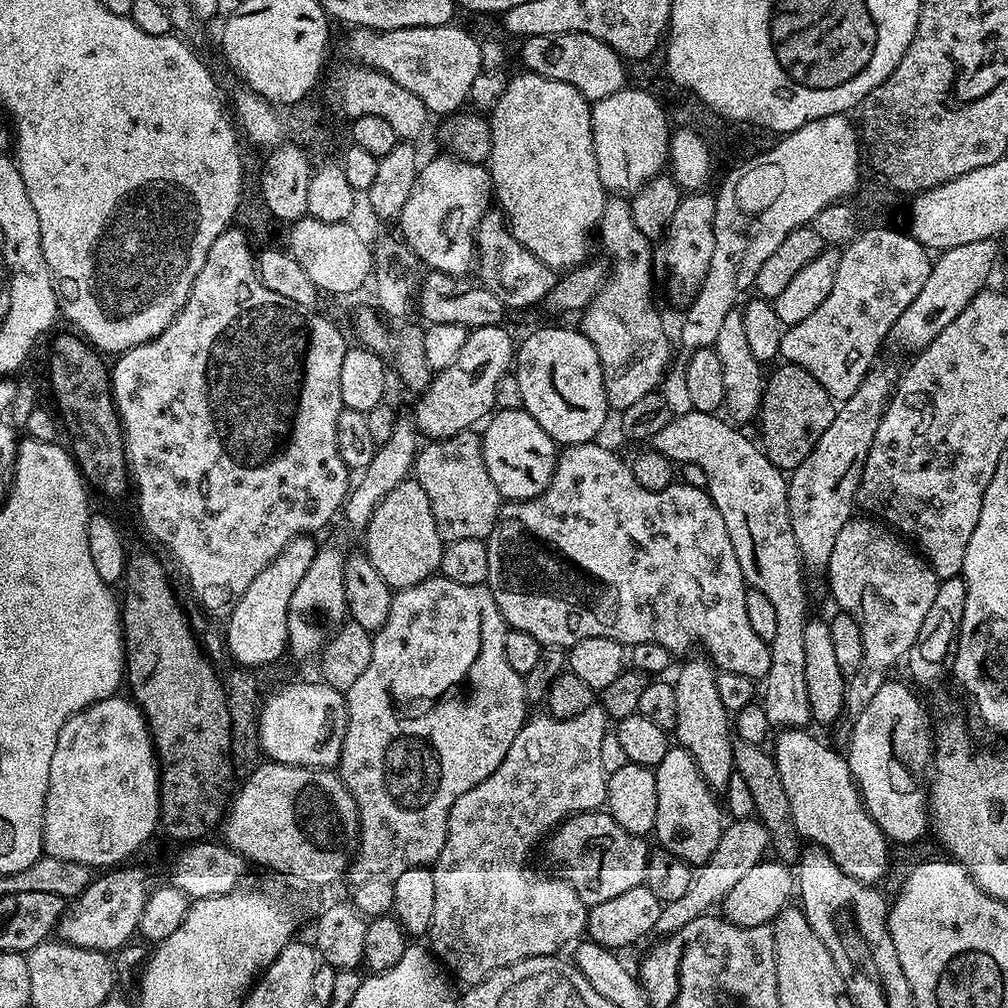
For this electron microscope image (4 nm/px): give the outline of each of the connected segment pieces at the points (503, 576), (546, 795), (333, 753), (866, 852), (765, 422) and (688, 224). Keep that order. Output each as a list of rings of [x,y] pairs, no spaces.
[[[589,442],[586,444],[569,444],[556,457],[556,469],[552,474],[552,480],[549,481],[544,492],[538,494],[529,500],[509,500],[501,503],[500,513],[494,522],[494,530],[490,530],[486,541],[486,570],[488,571],[488,579],[486,587],[488,593],[492,595],[494,602],[505,624],[514,630],[520,630],[526,634],[530,634],[530,638],[534,638],[541,646],[558,646],[562,649],[573,648],[578,642],[582,642],[582,638],[614,638],[619,644],[631,646],[633,644],[641,644],[642,642],[658,642],[662,646],[666,646],[666,650],[673,654],[679,652],[688,652],[695,644],[701,644],[708,653],[707,659],[721,672],[733,672],[734,674],[746,674],[746,678],[750,678],[753,682],[763,681],[764,676],[770,670],[770,650],[768,649],[768,641],[758,638],[758,634],[754,634],[750,622],[746,615],[746,594],[748,593],[748,585],[744,583],[744,575],[742,574],[742,566],[738,566],[738,554],[734,554],[734,546],[730,542],[730,534],[726,534],[726,522],[722,522],[722,514],[718,514],[718,510],[714,506],[714,502],[709,498],[707,491],[703,487],[695,488],[692,482],[674,482],[666,490],[646,490],[646,486],[638,486],[638,482],[634,478],[631,467],[627,463],[624,464],[611,452],[608,448],[603,448],[600,442]]]
[[[600,706],[561,720],[547,714],[534,716],[520,727],[498,770],[454,802],[448,815],[446,846],[442,846],[442,854],[431,865],[434,914],[426,944],[441,965],[464,986],[482,982],[494,970],[526,958],[555,956],[561,951],[559,948],[575,945],[588,926],[589,905],[578,898],[567,880],[543,880],[534,869],[528,868],[527,860],[532,847],[540,839],[541,843],[556,825],[579,812],[597,811],[605,803],[608,781],[600,751],[604,748],[604,723],[609,723],[610,717]]]
[[[315,682],[316,684],[284,684],[272,697],[263,701],[260,709],[260,746],[263,755],[269,761],[278,764],[289,764],[290,766],[298,766],[299,768],[323,768],[325,770],[332,770],[340,763],[340,747],[342,746],[342,738],[344,731],[348,725],[348,701],[345,693],[334,690],[329,684],[323,682]]]
[[[786,728],[777,736],[780,737],[776,740],[774,755],[776,757],[776,765],[778,766],[778,778],[782,778],[782,790],[786,790],[786,802],[790,802],[790,814],[794,818],[794,826],[799,830],[801,837],[803,837],[809,845],[822,848],[825,852],[828,852],[830,858],[834,858],[836,865],[838,865],[850,878],[860,880],[863,884],[870,885],[875,885],[877,882],[880,882],[876,880],[882,879],[888,872],[888,848],[890,849],[890,841],[888,837],[882,834],[882,830],[876,825],[874,818],[870,818],[870,814],[864,805],[864,800],[860,796],[860,790],[856,786],[856,780],[852,776],[852,771],[850,770],[847,759],[845,759],[841,753],[839,756],[834,749],[827,748],[818,737],[811,736],[811,734],[808,733],[808,730],[805,730],[804,728]]]
[[[781,363],[781,368],[769,373],[765,381],[764,394],[758,413],[760,436],[764,452],[774,462],[774,466],[781,470],[797,468],[814,450],[818,438],[826,434],[830,422],[834,422],[834,414],[838,407],[837,401],[810,374],[810,370],[802,370],[797,364]]]
[[[693,191],[681,195],[678,210],[670,218],[668,229],[663,234],[664,260],[668,263],[668,300],[673,309],[683,310],[694,302],[706,274],[710,270],[710,258],[714,258],[714,210],[715,195],[707,191]]]

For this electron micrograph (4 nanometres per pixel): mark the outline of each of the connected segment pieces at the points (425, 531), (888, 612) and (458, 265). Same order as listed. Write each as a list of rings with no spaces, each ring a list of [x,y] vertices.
[[[415,478],[394,486],[394,490],[390,490],[382,502],[378,502],[362,539],[374,570],[382,574],[388,587],[393,590],[409,588],[437,575],[445,546],[438,528],[434,526],[430,498],[426,498],[426,490],[422,490]]]
[[[862,517],[848,520],[834,542],[830,562],[826,566],[828,582],[836,605],[841,611],[850,613],[862,631],[863,666],[851,677],[844,689],[844,710],[847,715],[855,716],[870,706],[871,699],[888,679],[890,667],[899,659],[907,657],[917,640],[926,613],[930,610],[937,594],[939,580],[928,561],[925,560],[905,539],[879,521]]]
[[[451,154],[443,155],[434,157],[417,171],[414,190],[410,190],[410,198],[398,218],[398,236],[410,246],[421,265],[434,272],[464,278],[474,268],[476,227],[489,211],[494,196],[492,180],[484,164],[471,164]]]

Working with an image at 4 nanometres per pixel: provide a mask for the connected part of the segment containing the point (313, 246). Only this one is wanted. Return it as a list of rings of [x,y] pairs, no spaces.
[[[307,215],[289,227],[292,229],[288,232],[287,251],[292,253],[298,266],[306,270],[310,282],[314,282],[321,293],[333,292],[336,296],[344,296],[369,283],[372,275],[372,250],[369,241],[364,241],[352,226],[348,222],[322,222]]]

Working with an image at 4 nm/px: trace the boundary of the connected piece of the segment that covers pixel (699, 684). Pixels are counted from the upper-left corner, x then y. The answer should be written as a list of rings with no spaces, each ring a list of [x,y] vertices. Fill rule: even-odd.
[[[707,659],[688,660],[674,677],[678,698],[678,722],[674,729],[674,740],[694,758],[702,778],[713,790],[723,790],[734,774],[732,766],[733,729],[730,714],[718,698],[716,685],[717,669]]]

